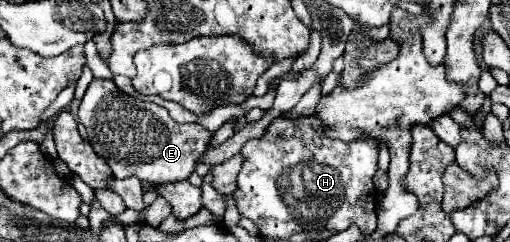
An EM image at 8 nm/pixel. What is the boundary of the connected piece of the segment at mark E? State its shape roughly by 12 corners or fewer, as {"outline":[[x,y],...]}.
{"outline":[[92,79],[78,121],[116,179],[188,179],[210,131]]}

